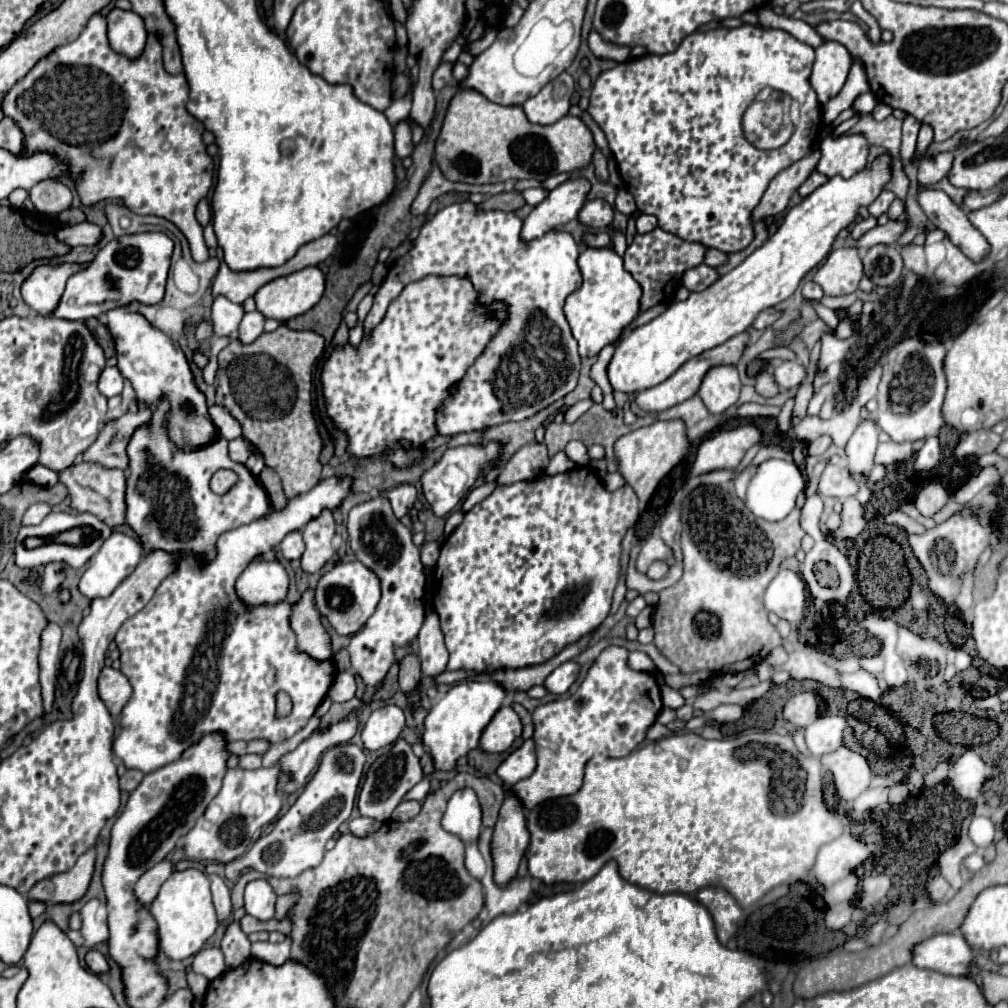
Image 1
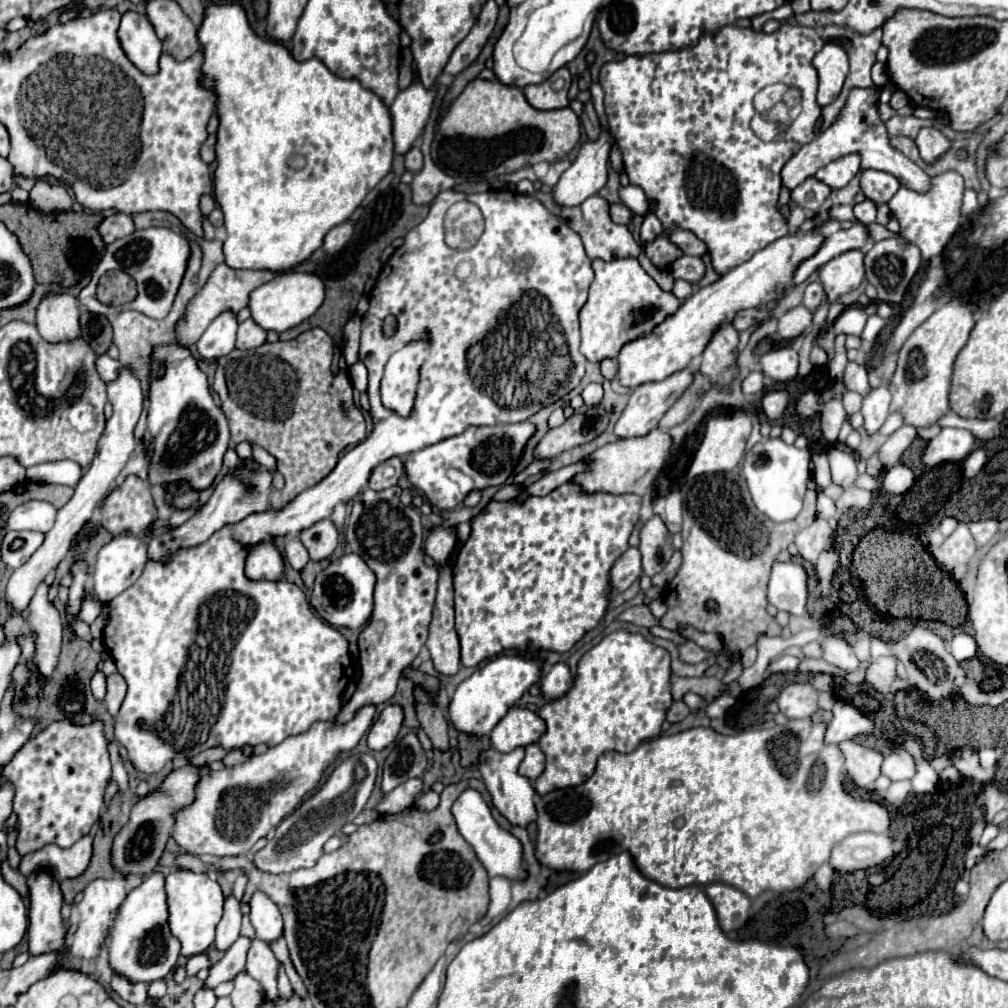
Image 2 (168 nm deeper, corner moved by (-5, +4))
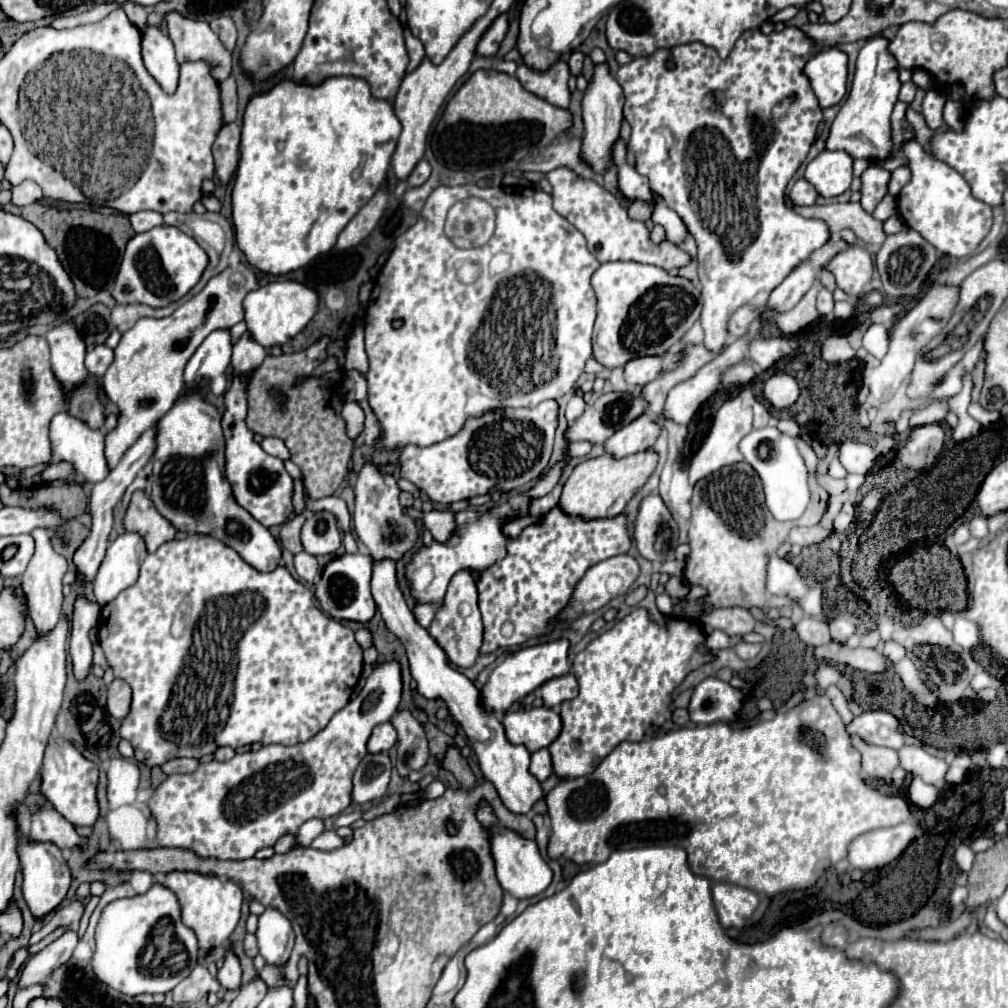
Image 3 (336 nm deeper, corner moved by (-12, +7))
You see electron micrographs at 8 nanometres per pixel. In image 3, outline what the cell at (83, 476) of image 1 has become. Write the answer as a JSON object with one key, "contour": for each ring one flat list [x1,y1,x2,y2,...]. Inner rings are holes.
{"contour":[[134,492,128,512,124,516,126,532,136,532,144,538,148,552,154,552,164,542,170,542,176,536,176,528,152,506,152,500,146,492]]}

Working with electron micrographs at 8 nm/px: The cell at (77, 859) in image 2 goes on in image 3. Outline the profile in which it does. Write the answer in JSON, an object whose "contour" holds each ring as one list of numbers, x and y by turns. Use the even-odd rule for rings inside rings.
{"contour":[[36,808,30,814,30,838,38,842,54,842,58,848,74,848,84,846,86,838,82,838,76,828,56,810]]}

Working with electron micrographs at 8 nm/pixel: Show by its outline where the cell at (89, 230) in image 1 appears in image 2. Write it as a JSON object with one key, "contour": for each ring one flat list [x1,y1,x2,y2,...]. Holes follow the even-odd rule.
{"contour":[[113,213,113,215,103,217,103,221,97,227,97,231,101,233,101,239,105,241,105,245,109,245,109,243,113,243,113,241,117,241,117,239,127,237,129,233,133,233,135,225,133,225,131,215]]}

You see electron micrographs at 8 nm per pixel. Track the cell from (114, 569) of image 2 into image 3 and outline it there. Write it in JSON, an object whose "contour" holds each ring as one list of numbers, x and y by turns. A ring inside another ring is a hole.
{"contour":[[126,532,118,536,106,552,100,570,94,578,94,596,100,606,114,600,122,590,130,588,140,572,140,564,146,558,146,546,140,534]]}

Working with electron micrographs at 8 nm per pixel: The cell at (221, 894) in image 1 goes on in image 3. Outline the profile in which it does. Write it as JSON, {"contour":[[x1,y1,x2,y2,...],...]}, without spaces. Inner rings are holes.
{"contour":[[226,952,226,962,224,966,218,970,218,982,222,984,224,990,238,990,240,984,242,984,242,968,240,968,240,962,236,958,236,954,232,952]]}

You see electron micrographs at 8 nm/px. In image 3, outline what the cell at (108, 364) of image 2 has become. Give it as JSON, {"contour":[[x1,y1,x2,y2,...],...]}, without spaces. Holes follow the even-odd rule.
{"contour":[[100,344,86,354,86,368,94,378,102,378,108,366,112,364,112,360,114,360,114,352,108,346]]}

